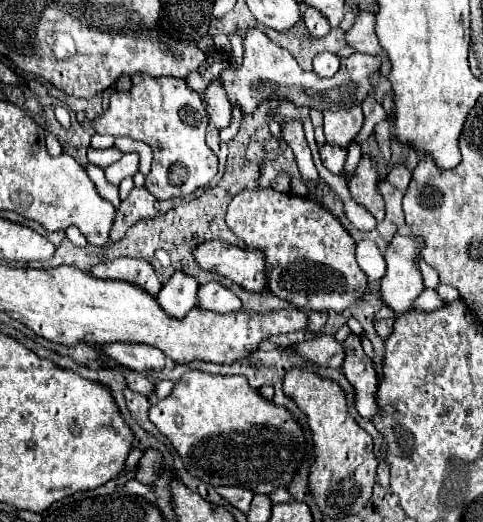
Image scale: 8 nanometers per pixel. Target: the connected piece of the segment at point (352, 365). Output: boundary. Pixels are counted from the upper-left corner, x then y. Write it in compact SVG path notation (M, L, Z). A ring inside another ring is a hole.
M351 334L345 340L345 354L347 356L345 356L343 372L345 372L347 380L355 386L357 412L365 420L373 420L381 412L381 408L377 406L377 382L379 382L379 376L377 376L377 372L373 368L373 362L365 356L359 336Z

